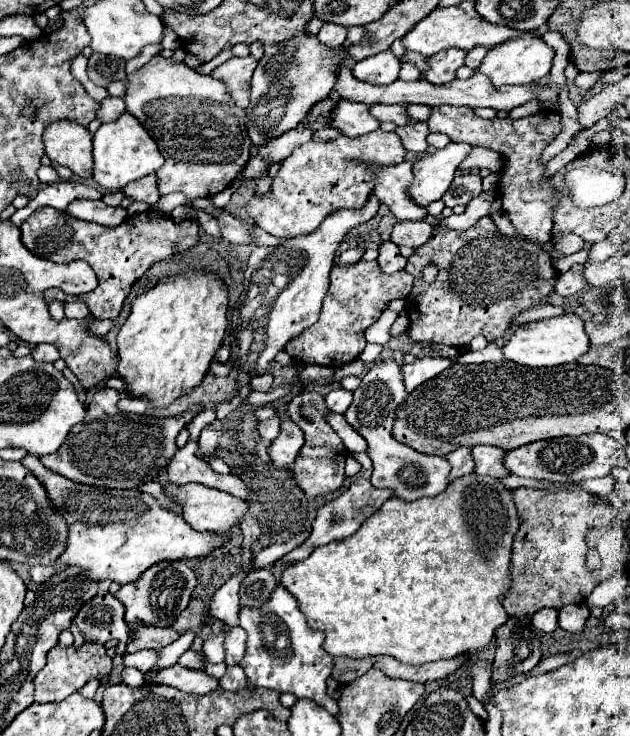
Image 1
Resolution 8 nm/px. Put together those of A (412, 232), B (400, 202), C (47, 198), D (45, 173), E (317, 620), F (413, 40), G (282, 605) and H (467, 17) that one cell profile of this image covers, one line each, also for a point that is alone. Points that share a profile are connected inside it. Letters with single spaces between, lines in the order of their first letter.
A
B
C
D
E
F H
G

